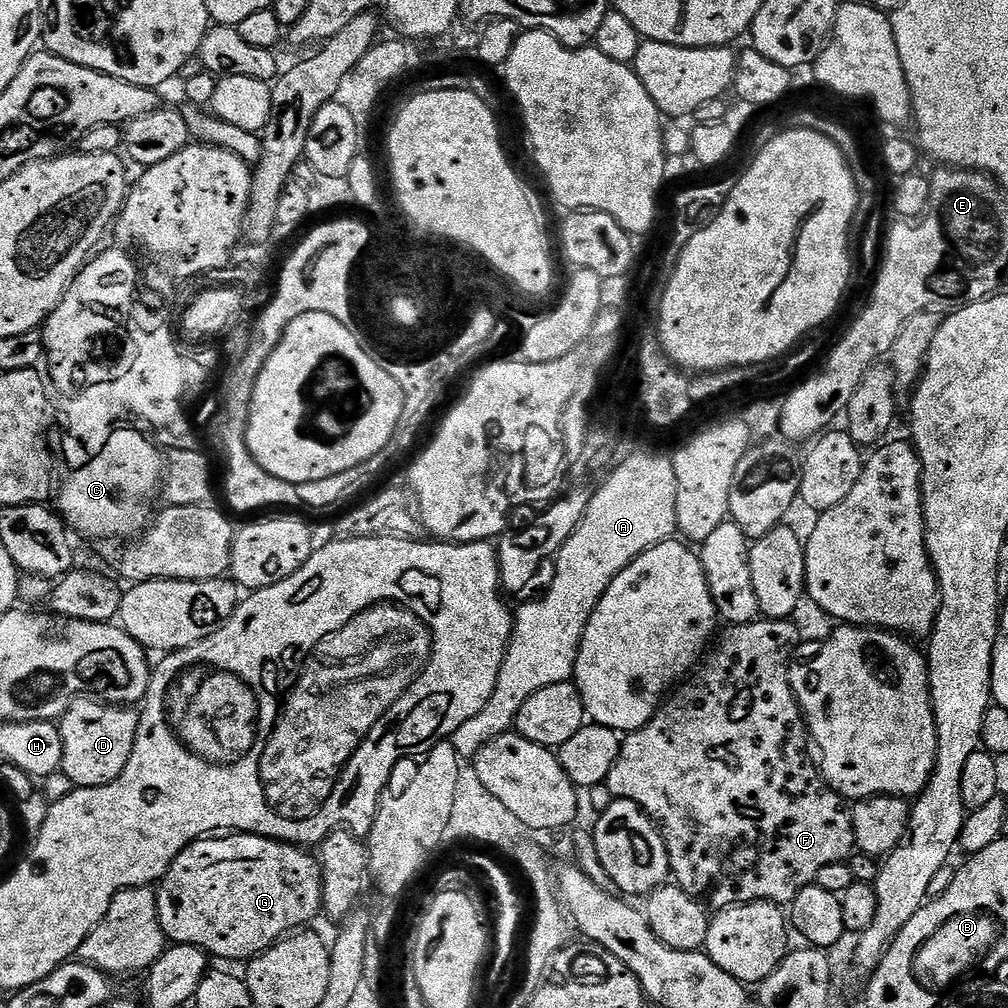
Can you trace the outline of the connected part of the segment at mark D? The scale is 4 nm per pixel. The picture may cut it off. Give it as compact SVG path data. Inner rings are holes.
M96 698L73 700L58 721L62 734L60 766L72 785L78 788L97 788L114 782L114 778L126 770L126 762L130 762L139 725L139 711L131 707L101 702Z

